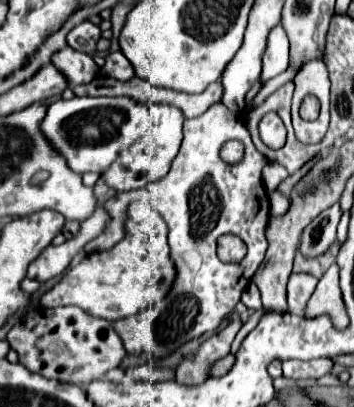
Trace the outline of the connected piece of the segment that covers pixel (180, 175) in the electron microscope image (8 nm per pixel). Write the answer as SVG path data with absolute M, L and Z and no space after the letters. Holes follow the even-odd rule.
M214 103L200 117L184 121L184 139L166 177L148 183L142 189L118 193L106 201L104 207L112 221L102 237L96 237L84 247L86 253L108 249L120 241L126 221L120 221L118 213L126 211L130 203L144 199L162 215L170 229L168 241L178 269L178 281L164 301L134 317L114 321L114 331L120 335L128 355L164 359L184 343L208 331L216 331L224 317L234 313L244 289L250 285L250 277L260 267L260 261L264 261L264 249L268 247L266 225L270 219L270 207L262 185L264 163L266 159L254 147L250 131L240 115L226 109L222 103ZM228 141L242 141L242 161L226 163L220 157L220 149ZM226 233L238 235L248 247L248 253L238 263L222 263L216 257L216 239Z

